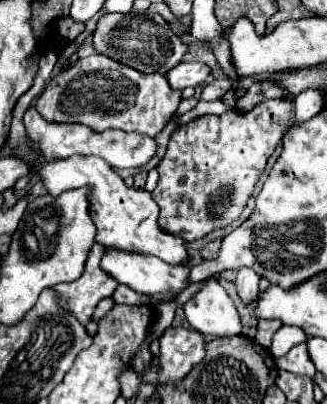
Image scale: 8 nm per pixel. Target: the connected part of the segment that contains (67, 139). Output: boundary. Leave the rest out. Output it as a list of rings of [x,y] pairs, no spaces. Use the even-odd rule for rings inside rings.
[[[28,108],[24,114],[24,126],[32,142],[40,148],[44,158],[66,158],[72,154],[82,154],[82,156],[100,156],[104,158],[114,170],[120,168],[138,168],[144,166],[154,154],[156,154],[156,140],[138,134],[138,132],[122,132],[122,130],[104,130],[104,132],[94,132],[88,126],[82,124],[56,124],[56,122],[46,122],[42,116],[34,110]]]

